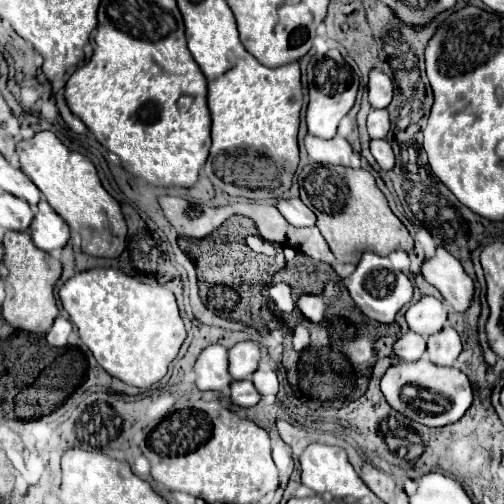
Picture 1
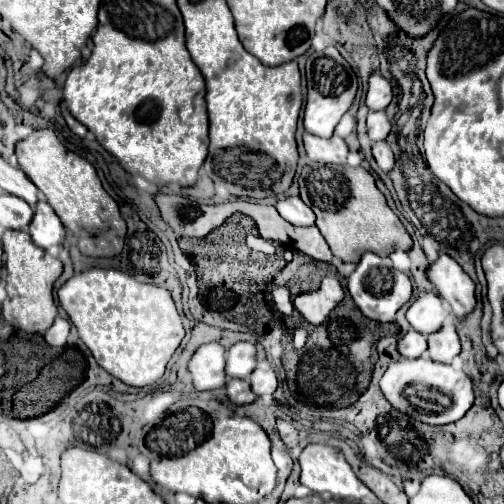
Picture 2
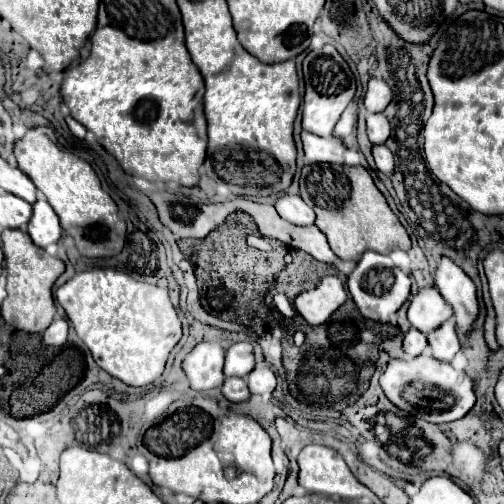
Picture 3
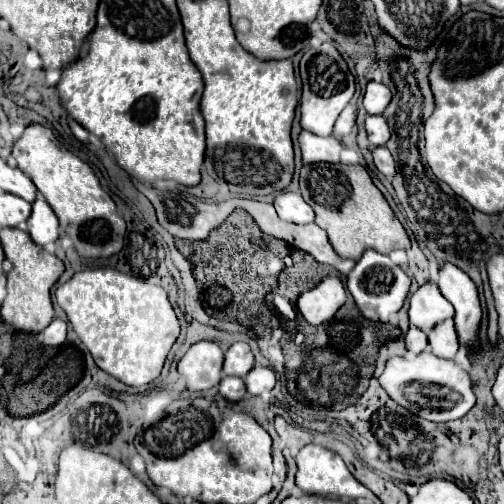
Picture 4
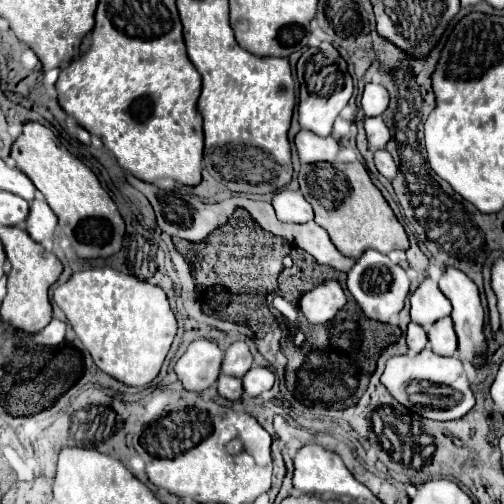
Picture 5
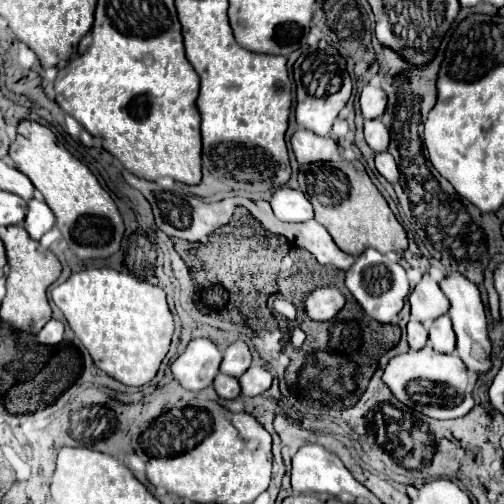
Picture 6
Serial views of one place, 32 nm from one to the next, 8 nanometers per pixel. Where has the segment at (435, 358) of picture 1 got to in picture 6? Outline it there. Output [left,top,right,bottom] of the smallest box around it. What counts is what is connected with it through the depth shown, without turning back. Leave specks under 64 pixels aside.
[430,316,456,354]

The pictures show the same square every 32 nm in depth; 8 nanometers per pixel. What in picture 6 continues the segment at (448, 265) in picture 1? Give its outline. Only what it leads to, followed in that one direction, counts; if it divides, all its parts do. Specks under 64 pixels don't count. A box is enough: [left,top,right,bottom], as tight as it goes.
[440,272,492,374]

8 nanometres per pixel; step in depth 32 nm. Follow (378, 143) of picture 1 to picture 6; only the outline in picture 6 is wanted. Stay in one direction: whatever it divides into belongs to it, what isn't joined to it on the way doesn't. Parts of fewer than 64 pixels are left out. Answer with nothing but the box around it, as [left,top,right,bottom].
[376,152,398,182]

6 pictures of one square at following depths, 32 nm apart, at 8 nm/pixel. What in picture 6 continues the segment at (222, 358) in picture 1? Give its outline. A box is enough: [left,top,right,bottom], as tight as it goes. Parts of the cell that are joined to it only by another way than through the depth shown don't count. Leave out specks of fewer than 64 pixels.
[172,338,222,392]

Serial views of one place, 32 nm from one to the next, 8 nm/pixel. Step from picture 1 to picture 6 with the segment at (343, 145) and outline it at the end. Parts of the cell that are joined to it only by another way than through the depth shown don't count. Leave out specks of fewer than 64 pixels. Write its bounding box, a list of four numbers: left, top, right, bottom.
[292,128,338,164]

